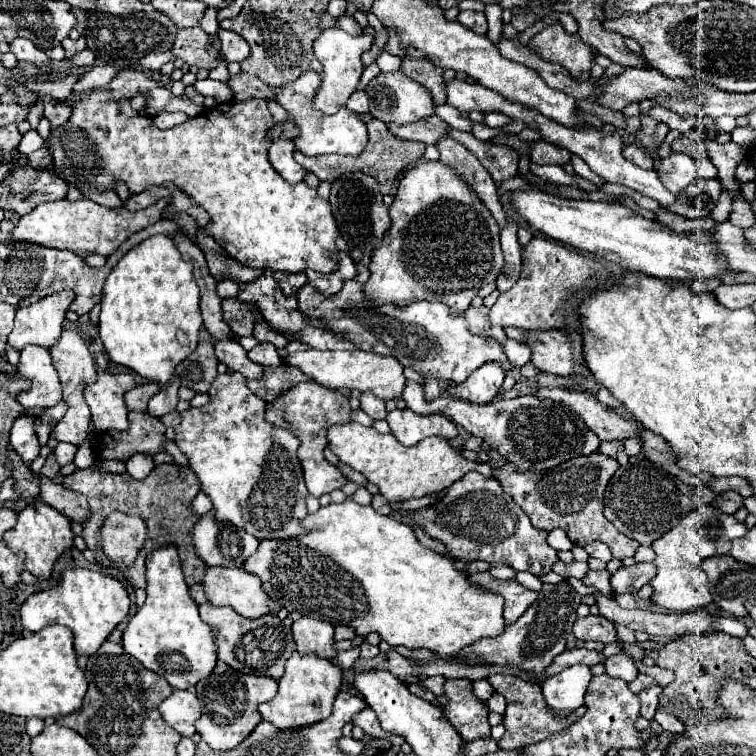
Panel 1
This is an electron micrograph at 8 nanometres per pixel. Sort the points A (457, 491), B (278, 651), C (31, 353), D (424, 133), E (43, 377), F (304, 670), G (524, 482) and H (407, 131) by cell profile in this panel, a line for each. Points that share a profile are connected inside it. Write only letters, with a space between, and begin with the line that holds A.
A
B
C E
D H
F
G

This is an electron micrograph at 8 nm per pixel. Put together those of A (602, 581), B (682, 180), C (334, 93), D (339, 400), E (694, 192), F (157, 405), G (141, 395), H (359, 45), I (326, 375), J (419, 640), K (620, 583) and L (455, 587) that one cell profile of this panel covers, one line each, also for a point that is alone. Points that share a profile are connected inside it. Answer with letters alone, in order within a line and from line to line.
A
B
C H
D
E
F
G
I
J L
K

